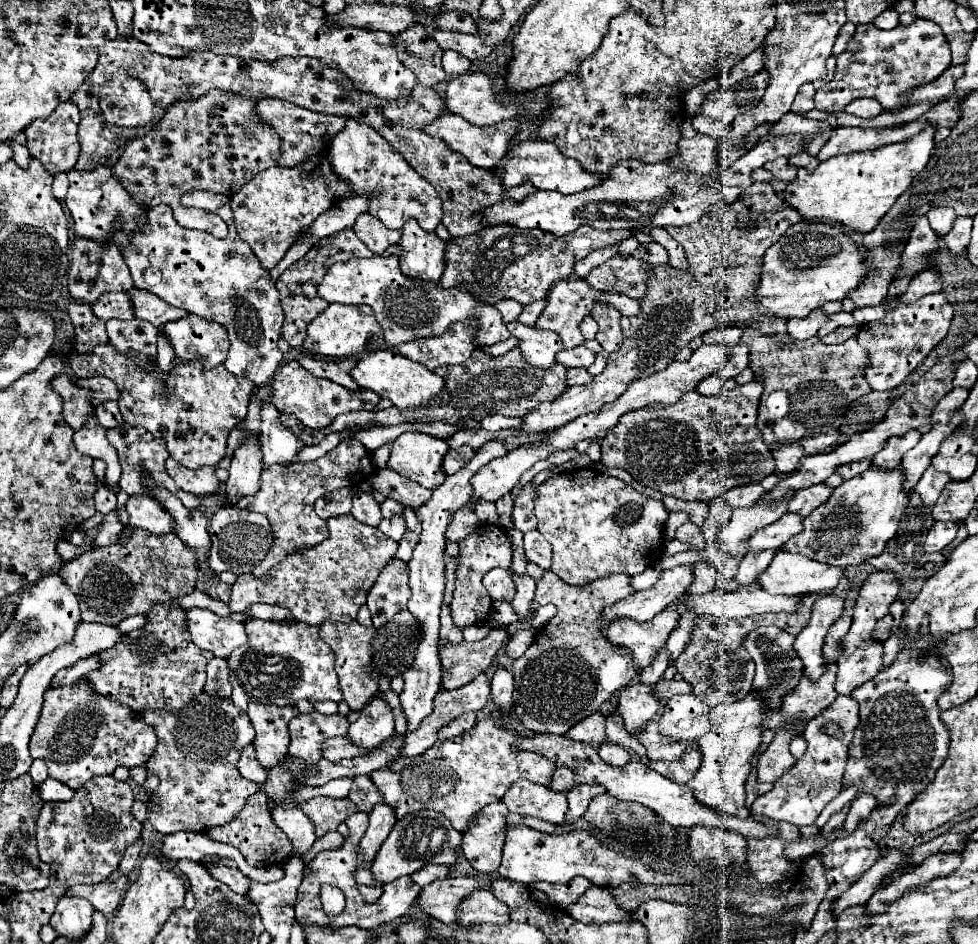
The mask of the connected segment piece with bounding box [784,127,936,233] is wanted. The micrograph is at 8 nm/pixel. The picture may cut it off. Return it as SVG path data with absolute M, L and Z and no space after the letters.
M926 127L922 133L904 143L864 153L836 155L822 161L814 173L798 169L798 177L784 189L784 203L796 209L802 221L840 223L856 233L870 233L870 229L878 225L886 211L908 189L914 175L926 167L934 149L934 131L934 127Z

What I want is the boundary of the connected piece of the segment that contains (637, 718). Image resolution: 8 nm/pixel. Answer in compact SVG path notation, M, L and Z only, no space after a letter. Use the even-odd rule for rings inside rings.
M634 681L626 685L618 697L618 713L624 719L626 731L636 733L652 721L658 713L658 699L652 695L652 685L644 685L640 681Z

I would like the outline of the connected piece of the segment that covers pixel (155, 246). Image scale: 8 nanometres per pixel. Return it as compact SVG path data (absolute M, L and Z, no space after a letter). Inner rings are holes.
M194 191L194 193L186 193L182 197L182 205L208 209L208 211L220 215L228 225L228 237L216 239L214 235L210 235L206 231L188 231L188 229L180 227L176 223L176 219L172 217L172 209L168 205L158 205L158 207L148 209L146 211L148 221L142 227L132 231L130 245L126 249L122 249L124 261L132 273L132 279L134 279L134 287L146 289L146 291L158 295L172 307L180 307L188 313L200 315L200 317L206 317L210 321L218 321L220 325L224 325L228 331L230 343L232 343L228 357L224 361L224 367L238 377L250 379L256 387L266 385L274 377L274 373L282 361L282 351L276 347L276 341L280 337L284 313L282 313L282 307L278 301L276 285L268 279L268 271L262 269L262 265L258 265L258 257L254 257L252 249L238 237L234 221L232 221L232 209L230 209L228 195Z

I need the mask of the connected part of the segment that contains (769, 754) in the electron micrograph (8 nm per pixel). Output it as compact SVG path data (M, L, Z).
M786 727L778 729L772 745L758 759L758 781L760 783L774 783L778 777L782 777L786 773L786 769L790 769L796 763L796 759L788 751L792 733L794 731L790 731Z

